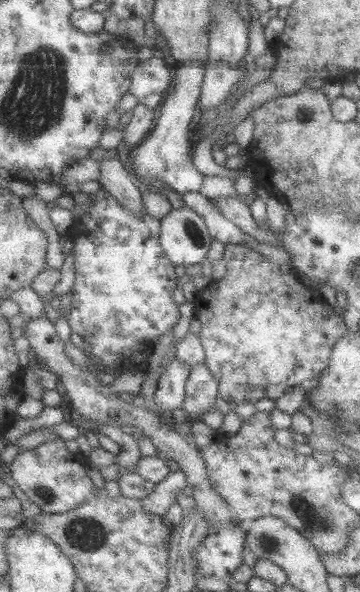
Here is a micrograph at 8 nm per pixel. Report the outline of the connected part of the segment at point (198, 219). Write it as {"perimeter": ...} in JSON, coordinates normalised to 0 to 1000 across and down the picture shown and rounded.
{"perimeter":[[[533,351],[489,353],[453,372],[447,407],[492,448],[564,446],[594,404],[569,367]]]}

